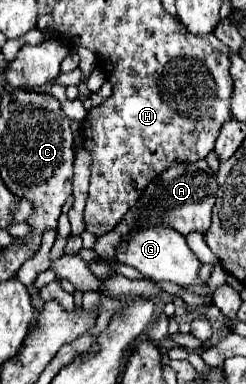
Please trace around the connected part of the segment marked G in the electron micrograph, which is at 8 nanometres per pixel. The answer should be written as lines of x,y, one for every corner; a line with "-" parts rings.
160,225
160,227
142,227
134,229
126,241
120,243
116,259
124,265
136,267
144,277
152,281
172,281
182,287
194,287
198,285
198,267
200,261
186,245
186,239
176,233
172,227

